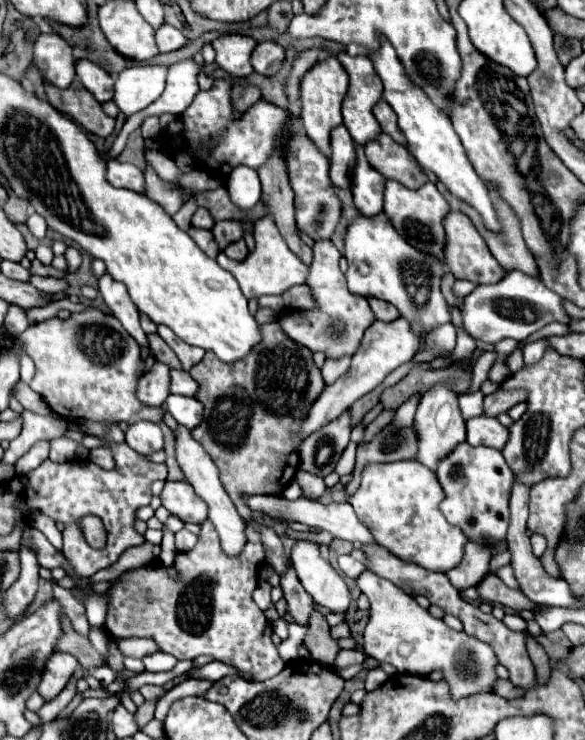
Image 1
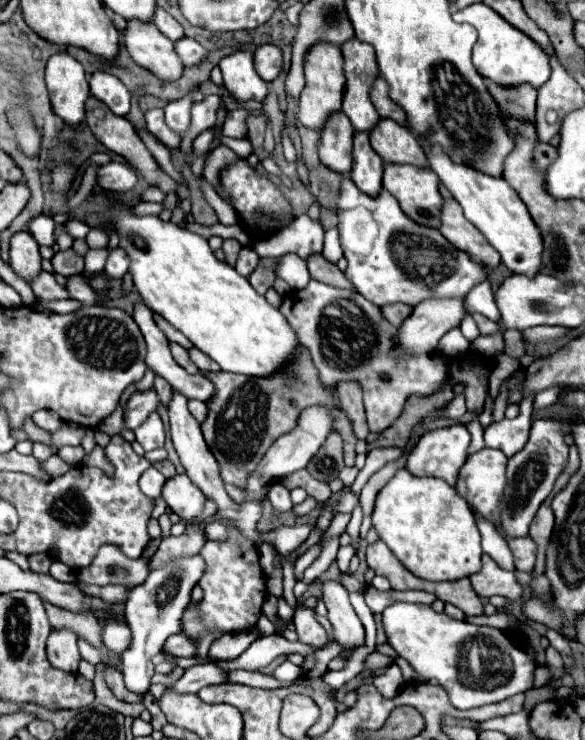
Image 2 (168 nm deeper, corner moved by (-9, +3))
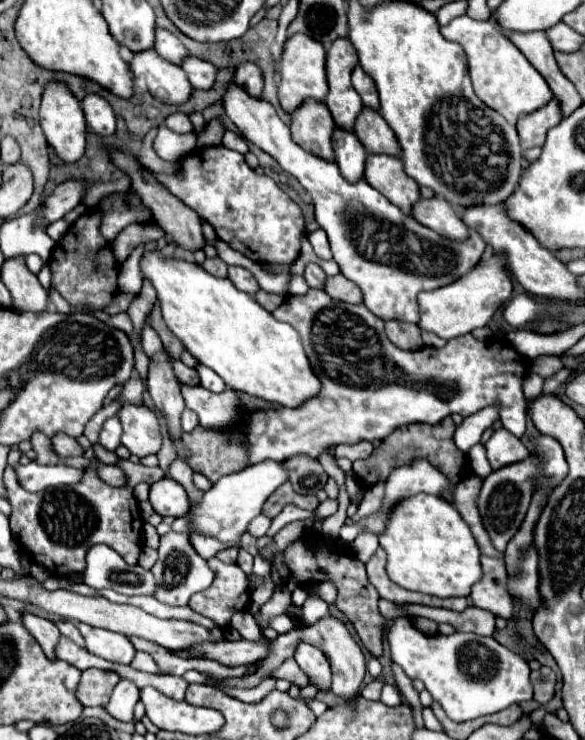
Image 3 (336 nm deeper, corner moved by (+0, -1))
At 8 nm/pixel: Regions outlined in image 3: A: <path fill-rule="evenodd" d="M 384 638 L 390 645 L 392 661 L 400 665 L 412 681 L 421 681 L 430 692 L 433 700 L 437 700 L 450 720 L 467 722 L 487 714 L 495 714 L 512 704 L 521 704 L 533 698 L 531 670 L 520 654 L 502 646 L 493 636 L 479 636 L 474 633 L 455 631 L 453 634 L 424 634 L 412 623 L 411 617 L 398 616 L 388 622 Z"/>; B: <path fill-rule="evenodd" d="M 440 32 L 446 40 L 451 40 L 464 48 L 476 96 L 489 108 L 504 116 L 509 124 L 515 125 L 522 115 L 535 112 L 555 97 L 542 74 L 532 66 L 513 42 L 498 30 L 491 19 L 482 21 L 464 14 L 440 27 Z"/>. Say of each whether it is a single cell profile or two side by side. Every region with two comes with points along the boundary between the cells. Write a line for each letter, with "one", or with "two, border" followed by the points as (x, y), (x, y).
A: one
B: one

